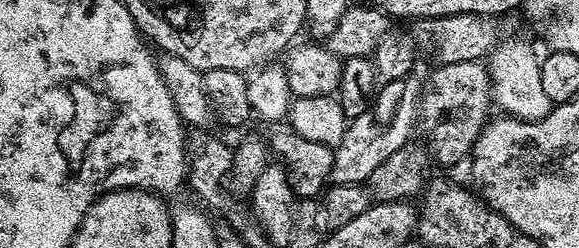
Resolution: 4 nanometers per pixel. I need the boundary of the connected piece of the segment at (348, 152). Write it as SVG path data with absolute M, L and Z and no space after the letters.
M409 77L404 80L401 91L401 100L397 103L397 112L390 117L389 123L385 123L380 127L375 120L372 119L372 114L366 113L348 120L345 132L343 133L343 141L335 148L333 153L333 174L331 176L333 183L360 183L364 184L372 171L382 163L387 161L387 157L391 157L391 153L395 153L395 149L399 149L404 143L410 142L409 135L419 123L419 100L421 97L422 80L419 78L413 79Z

